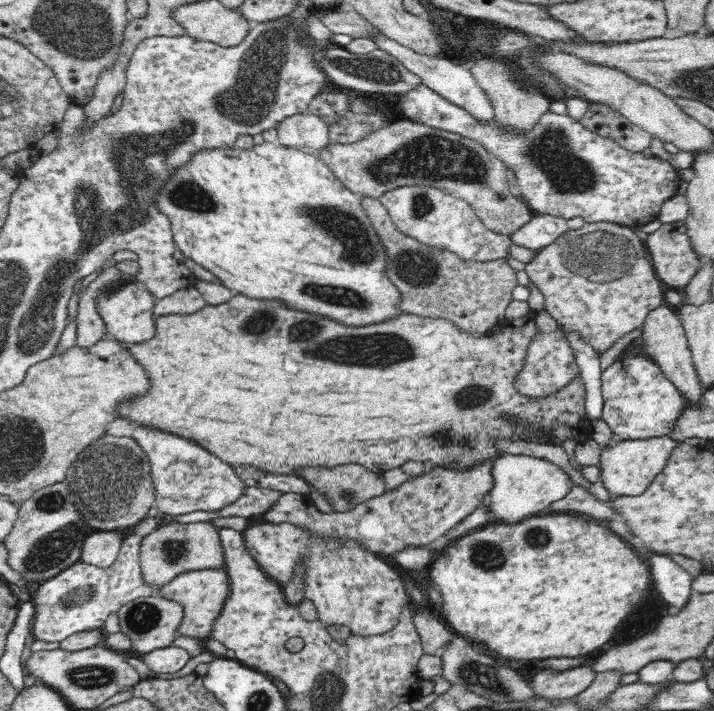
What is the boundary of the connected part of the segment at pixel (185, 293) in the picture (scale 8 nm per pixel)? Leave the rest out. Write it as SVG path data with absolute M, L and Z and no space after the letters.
M194 286L177 288L168 296L157 299L152 312L155 317L163 314L191 313L206 305L206 299Z

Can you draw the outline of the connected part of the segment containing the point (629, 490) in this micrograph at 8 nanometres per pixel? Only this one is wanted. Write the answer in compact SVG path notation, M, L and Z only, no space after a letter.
M668 436L613 441L608 449L602 451L598 466L604 489L613 496L640 496L640 494L644 494L656 476L664 470L672 447L681 442L672 440Z

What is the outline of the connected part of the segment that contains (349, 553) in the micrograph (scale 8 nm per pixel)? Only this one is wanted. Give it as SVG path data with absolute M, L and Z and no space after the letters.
M264 521L244 529L244 542L246 550L255 558L258 571L279 584L282 588L294 580L296 568L301 570L301 585L303 586L304 599L313 602L316 607L317 620L326 628L340 630L340 626L348 628L351 636L380 636L390 632L398 626L402 612L406 606L414 606L410 599L404 576L394 564L372 549L368 549L364 542L352 537L328 537L328 535L314 535L310 529L298 523L282 521L272 523Z

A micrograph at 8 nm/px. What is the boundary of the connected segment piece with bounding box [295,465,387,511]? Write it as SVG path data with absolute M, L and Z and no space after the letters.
M347 465L335 470L300 468L295 474L308 480L312 488L326 493L334 503L334 511L350 510L360 502L387 491L383 476L362 466Z

